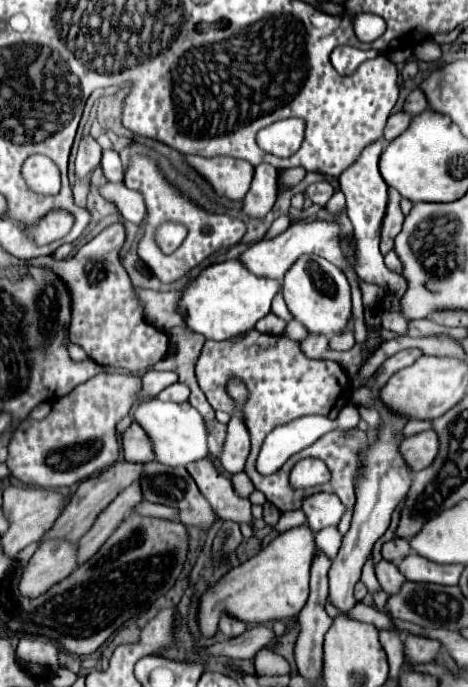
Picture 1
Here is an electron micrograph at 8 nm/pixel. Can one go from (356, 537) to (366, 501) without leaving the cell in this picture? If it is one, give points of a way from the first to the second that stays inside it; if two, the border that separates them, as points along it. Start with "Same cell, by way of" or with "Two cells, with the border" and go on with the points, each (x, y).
Same cell, by way of (354, 533)

